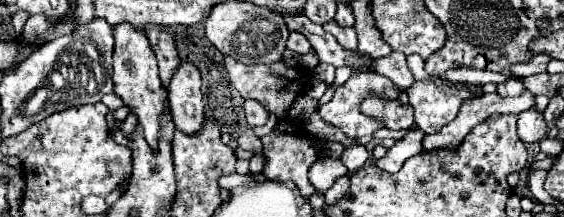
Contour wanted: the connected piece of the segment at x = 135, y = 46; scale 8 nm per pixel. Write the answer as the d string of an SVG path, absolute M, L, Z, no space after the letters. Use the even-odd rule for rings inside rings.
M118 24L114 26L114 92L124 100L124 104L130 104L134 114L138 116L140 126L144 128L144 138L150 144L154 152L158 152L158 134L162 128L162 116L170 112L168 106L168 90L164 88L160 76L154 52L150 48L150 42L144 32L136 32L130 24ZM126 60L132 64L126 68Z

